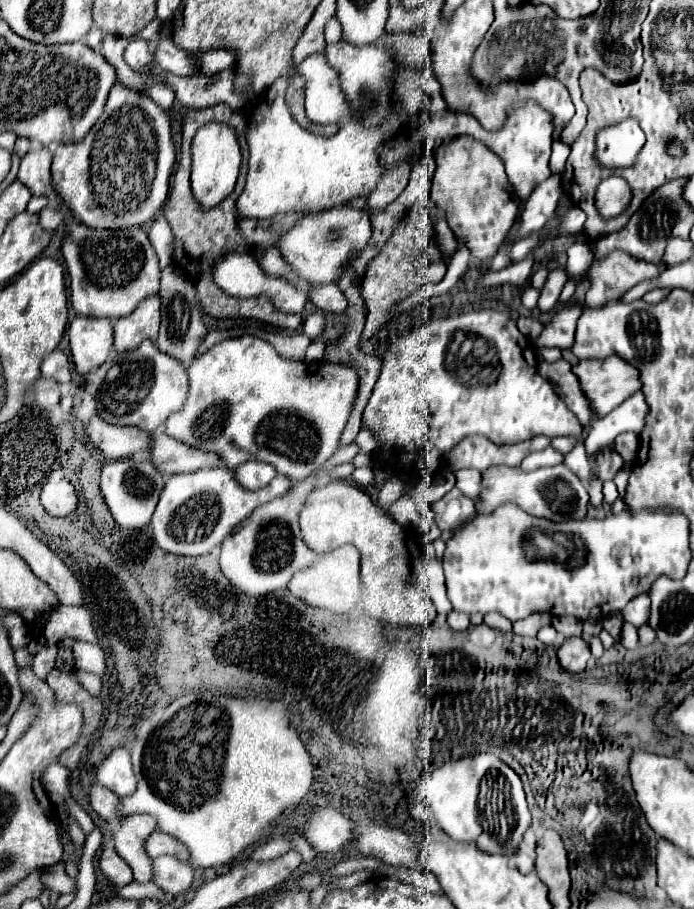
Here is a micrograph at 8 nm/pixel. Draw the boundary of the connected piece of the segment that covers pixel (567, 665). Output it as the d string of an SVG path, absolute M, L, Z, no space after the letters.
M567 638L557 648L557 658L561 668L565 668L567 672L583 672L591 658L589 644L583 638Z

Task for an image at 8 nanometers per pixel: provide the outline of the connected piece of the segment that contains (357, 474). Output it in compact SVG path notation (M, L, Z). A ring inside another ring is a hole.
M365 466L365 468L355 468L353 480L355 480L359 486L371 486L371 484L373 484L373 468L369 468L369 466Z

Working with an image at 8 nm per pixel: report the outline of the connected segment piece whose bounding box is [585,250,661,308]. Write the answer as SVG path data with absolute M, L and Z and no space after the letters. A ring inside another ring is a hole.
M617 250L611 256L593 262L591 288L587 292L587 306L601 308L619 300L629 288L643 280L657 278L661 270L655 264L629 258L629 254Z

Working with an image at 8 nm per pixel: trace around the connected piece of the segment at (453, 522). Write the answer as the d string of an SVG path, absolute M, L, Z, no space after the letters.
M453 488L449 494L433 504L433 510L437 526L443 532L449 532L461 528L475 514L475 502L467 498L461 490Z

